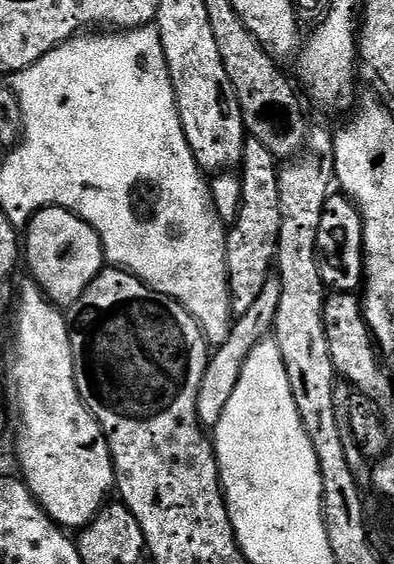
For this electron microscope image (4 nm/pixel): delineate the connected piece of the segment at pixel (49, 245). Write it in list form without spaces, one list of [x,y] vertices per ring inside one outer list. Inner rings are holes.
[[[44,207],[25,228],[24,263],[30,266],[29,278],[38,284],[46,298],[59,309],[70,309],[104,269],[102,239],[79,215],[63,207]]]

